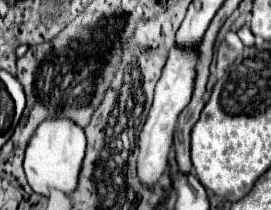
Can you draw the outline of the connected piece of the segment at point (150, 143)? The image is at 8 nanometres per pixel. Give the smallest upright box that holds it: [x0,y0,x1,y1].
[137,46,197,186]

